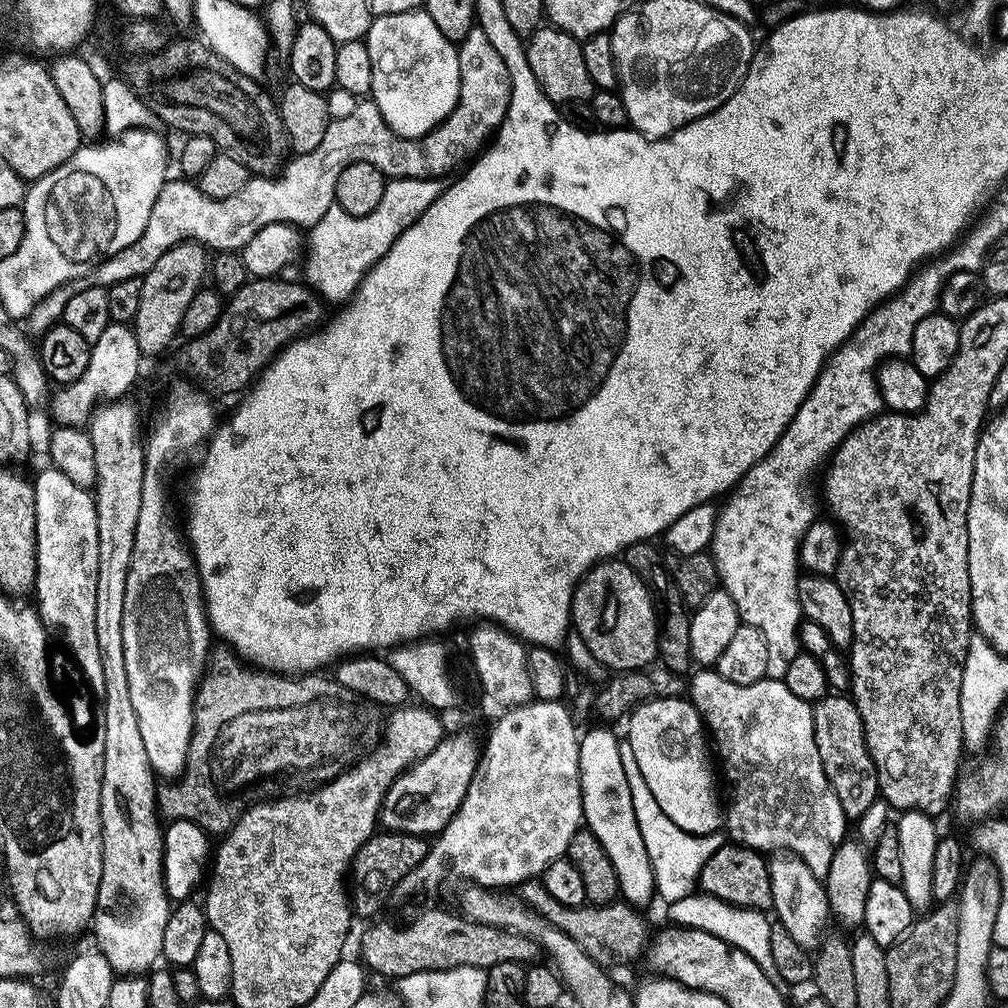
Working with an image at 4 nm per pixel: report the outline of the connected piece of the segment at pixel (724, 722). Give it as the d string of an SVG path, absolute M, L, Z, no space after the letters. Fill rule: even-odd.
M715 670L698 672L690 680L690 702L700 713L714 741L719 763L720 760L724 763L724 772L732 783L728 832L736 839L733 841L761 854L791 852L806 862L814 875L827 878L835 854L848 836L850 821L826 778L822 754L818 754L813 705L792 694L783 680L767 679L754 686L736 686L734 682L726 682Z

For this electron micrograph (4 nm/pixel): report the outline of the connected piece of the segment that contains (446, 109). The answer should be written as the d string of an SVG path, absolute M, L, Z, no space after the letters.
M421 10L373 19L366 33L366 43L373 64L370 98L378 106L382 118L386 118L392 133L407 140L420 140L429 136L439 124L445 124L460 100L459 54L457 45L438 30L434 18Z

